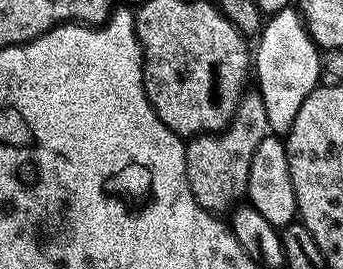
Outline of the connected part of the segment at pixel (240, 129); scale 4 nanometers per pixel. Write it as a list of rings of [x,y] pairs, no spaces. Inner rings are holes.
[[[248,91],[240,100],[232,122],[225,129],[221,129],[219,133],[202,133],[185,144],[186,180],[201,208],[207,213],[228,215],[245,200],[250,159],[254,159],[254,151],[258,151],[258,143],[269,136],[266,103],[262,103],[259,91]]]

